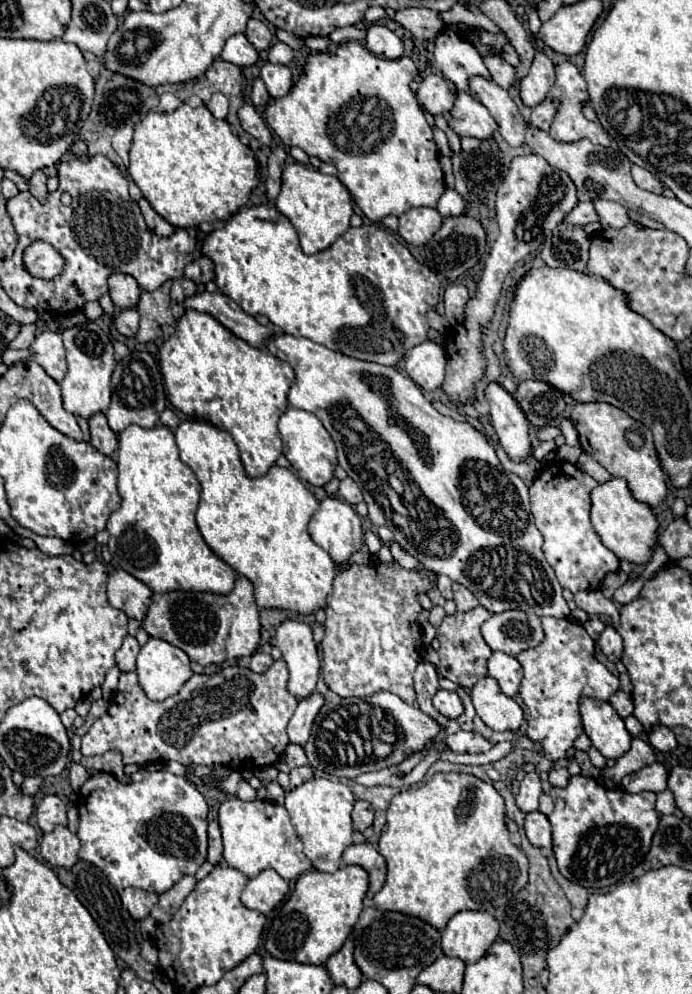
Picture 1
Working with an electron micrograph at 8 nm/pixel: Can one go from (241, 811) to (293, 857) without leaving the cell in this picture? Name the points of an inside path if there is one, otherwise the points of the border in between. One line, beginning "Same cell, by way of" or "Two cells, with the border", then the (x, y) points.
Same cell, by way of (266, 848), (285, 854)

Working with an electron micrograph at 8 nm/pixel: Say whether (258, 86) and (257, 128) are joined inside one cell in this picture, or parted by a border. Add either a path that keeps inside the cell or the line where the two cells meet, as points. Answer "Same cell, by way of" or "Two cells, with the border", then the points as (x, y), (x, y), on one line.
Two cells, with the border (247, 99), (251, 101), (251, 103), (255, 105), (255, 107), (258, 109)

